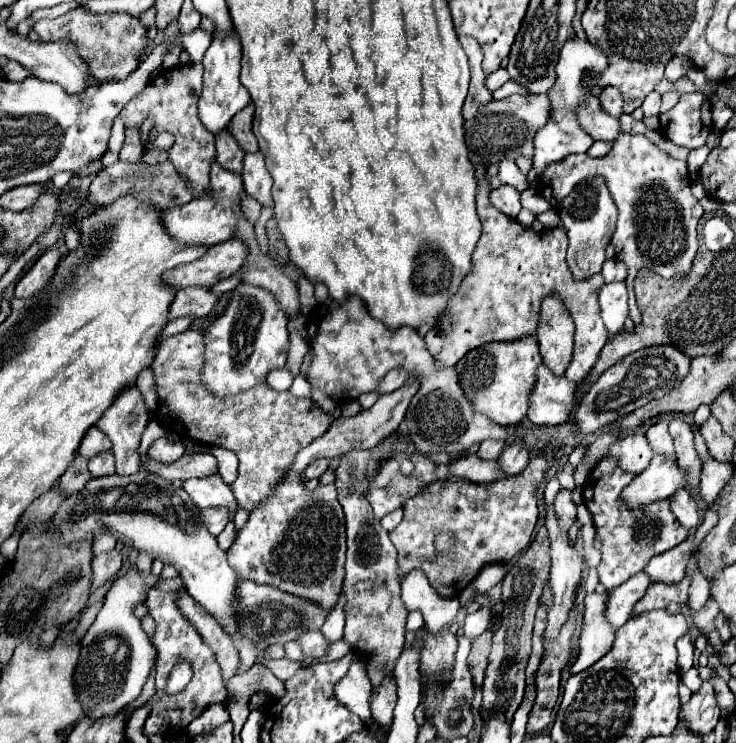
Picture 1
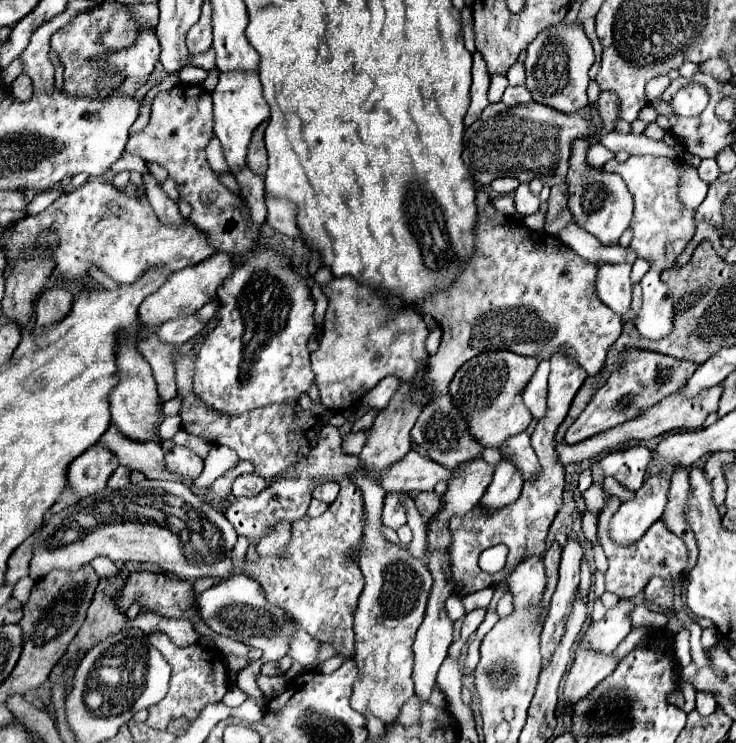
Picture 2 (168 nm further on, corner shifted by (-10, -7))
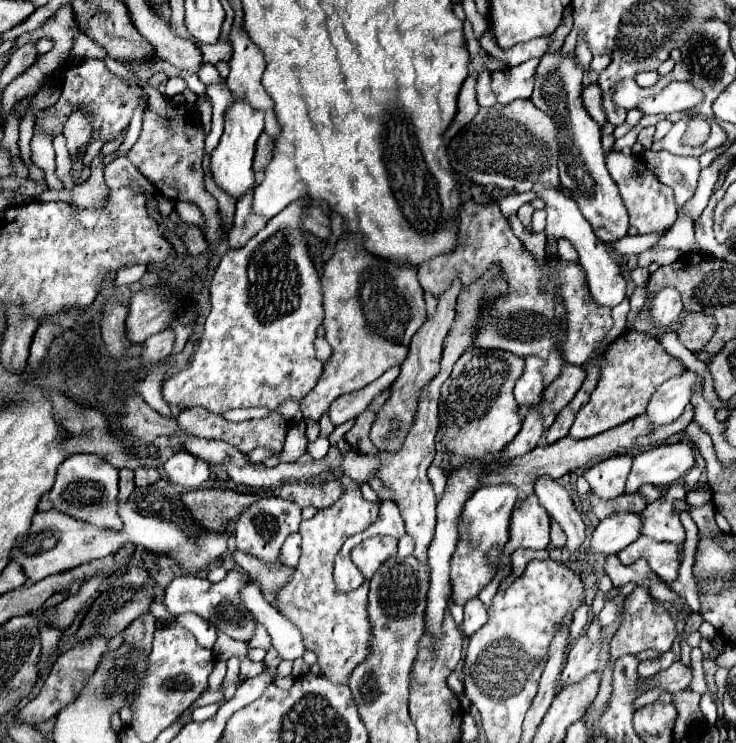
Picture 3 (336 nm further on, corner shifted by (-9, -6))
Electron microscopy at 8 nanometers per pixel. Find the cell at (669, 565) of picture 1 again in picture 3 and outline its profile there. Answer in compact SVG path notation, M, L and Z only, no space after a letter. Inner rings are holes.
M636 587L626 599L620 615L620 627L610 641L610 655L618 659L622 655L636 655L644 649L658 649L662 653L670 651L676 639L676 623L666 609L650 597L646 587Z

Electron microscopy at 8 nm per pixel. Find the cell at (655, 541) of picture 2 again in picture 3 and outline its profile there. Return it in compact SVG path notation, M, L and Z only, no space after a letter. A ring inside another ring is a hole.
M638 537L632 547L618 553L624 565L632 565L640 555L648 561L652 571L666 583L674 583L678 577L678 549L674 543L658 543L650 537Z

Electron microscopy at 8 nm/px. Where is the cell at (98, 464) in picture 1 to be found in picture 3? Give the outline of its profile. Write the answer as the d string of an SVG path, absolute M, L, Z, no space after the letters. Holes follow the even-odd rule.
M120 469L120 503L126 503L126 499L134 491L134 471L132 469Z

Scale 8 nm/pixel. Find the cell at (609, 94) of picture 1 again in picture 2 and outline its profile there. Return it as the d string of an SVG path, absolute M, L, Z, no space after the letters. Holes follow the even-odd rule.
M601 92L599 100L597 100L597 110L603 120L603 130L597 134L597 138L599 138L603 134L615 130L615 122L619 120L619 98L615 96L615 92Z

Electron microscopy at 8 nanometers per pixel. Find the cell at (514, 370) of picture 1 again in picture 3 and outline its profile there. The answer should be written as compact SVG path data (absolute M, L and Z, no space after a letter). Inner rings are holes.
M468 349L454 365L452 375L442 385L440 395L440 447L456 457L484 459L486 455L500 453L510 443L520 427L522 417L518 403L512 395L518 375L524 371L524 359L500 349Z

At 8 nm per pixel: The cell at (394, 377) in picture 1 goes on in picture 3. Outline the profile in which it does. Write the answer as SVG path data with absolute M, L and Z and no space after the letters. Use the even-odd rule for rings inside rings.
M390 367L382 377L378 377L376 381L372 381L364 389L338 397L328 409L328 417L330 417L332 425L342 425L348 419L358 417L378 393L382 393L384 389L388 389L396 381L398 373L400 373L400 367Z

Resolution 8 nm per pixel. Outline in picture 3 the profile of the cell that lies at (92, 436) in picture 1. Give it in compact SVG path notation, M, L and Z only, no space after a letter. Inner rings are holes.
M70 455L56 473L56 483L48 493L56 511L72 515L78 521L88 521L98 529L120 531L122 519L118 515L118 469L110 467L98 455Z

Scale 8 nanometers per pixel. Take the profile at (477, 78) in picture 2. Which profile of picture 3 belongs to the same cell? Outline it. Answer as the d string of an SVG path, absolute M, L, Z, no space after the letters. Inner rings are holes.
M470 75L458 93L458 111L456 111L456 117L452 119L450 127L446 129L444 143L448 143L466 123L470 123L470 119L474 119L478 109L480 107L476 103L476 77Z

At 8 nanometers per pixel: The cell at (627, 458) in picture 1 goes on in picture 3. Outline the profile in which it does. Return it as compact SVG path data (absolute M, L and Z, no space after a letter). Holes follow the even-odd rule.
M618 455L610 457L594 467L590 467L584 473L584 479L590 483L592 493L600 499L614 499L624 493L626 477L632 467L632 457L630 455Z

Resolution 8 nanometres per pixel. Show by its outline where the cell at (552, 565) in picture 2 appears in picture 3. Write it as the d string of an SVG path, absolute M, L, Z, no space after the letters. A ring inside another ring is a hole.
M554 519L550 521L550 537L552 537L552 545L554 547L564 547L566 535L564 535L564 531L560 529L560 525Z

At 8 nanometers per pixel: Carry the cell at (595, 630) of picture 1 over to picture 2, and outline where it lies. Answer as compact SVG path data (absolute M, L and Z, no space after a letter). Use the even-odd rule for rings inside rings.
M583 642L575 652L575 662L569 670L563 698L569 704L575 704L583 700L595 684L599 684L603 678L607 678L617 666L617 660L613 654L601 654L591 652L591 648Z

